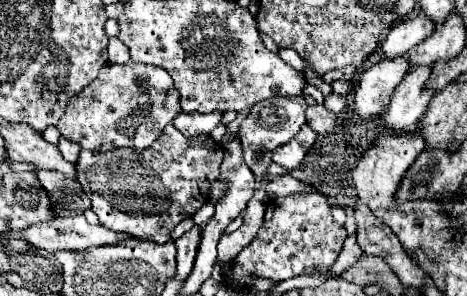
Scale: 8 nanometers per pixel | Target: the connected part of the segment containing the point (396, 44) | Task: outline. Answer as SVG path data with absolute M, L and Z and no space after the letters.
M405 16L397 26L391 28L383 42L383 56L395 58L395 56L407 56L407 52L423 42L427 36L431 36L435 30L435 22L427 20L427 16Z

